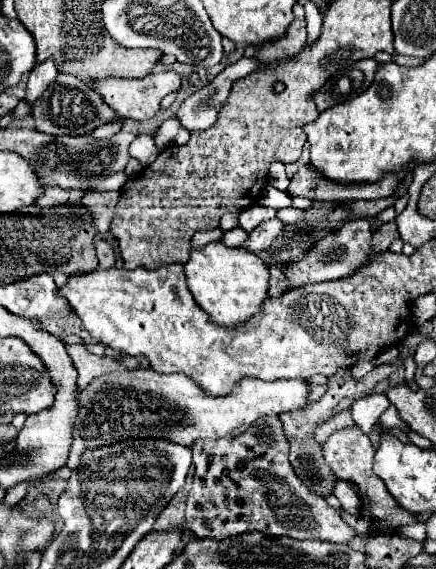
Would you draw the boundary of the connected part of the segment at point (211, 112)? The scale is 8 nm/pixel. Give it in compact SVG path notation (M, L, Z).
M298 54L284 56L284 58L280 58L280 60L272 62L272 64L260 62L256 58L242 58L236 64L226 66L208 86L200 88L190 98L186 98L184 104L180 106L180 110L176 112L176 116L180 118L182 126L186 130L190 130L190 132L194 132L194 130L206 130L206 128L214 126L216 116L218 116L220 108L222 108L222 102L226 102L228 90L232 88L234 80L246 78L252 72L266 70L266 68L270 68L274 64L288 62L288 60L294 60L294 58L298 58Z

